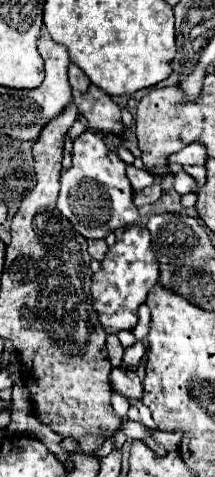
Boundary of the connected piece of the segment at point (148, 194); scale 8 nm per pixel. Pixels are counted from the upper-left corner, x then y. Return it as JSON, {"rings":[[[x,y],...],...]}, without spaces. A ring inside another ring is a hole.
{"rings":[[[155,183],[155,185],[149,185],[149,187],[145,187],[145,189],[141,189],[141,191],[135,191],[133,193],[133,203],[137,205],[137,207],[141,207],[141,205],[149,205],[149,203],[155,203],[159,197],[161,197],[161,185],[159,183]]]}

